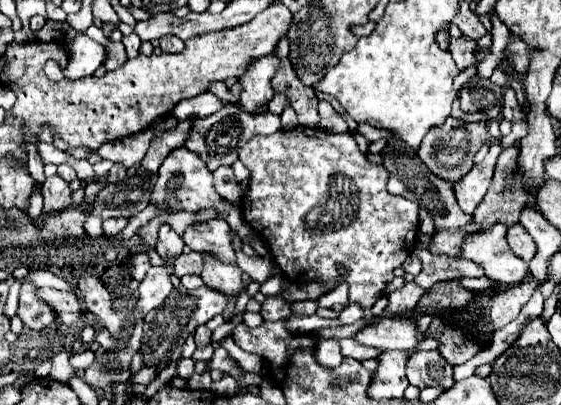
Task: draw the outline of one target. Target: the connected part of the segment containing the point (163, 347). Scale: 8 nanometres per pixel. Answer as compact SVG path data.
M201 286L197 290L187 288L175 288L169 298L157 308L151 310L143 324L143 338L141 338L141 354L143 354L143 366L151 366L157 372L167 368L171 362L177 362L181 358L181 352L175 352L183 346L185 338L199 326L209 322L213 316L221 314L227 306L227 298L223 294L217 294L217 290L209 290L207 286Z

